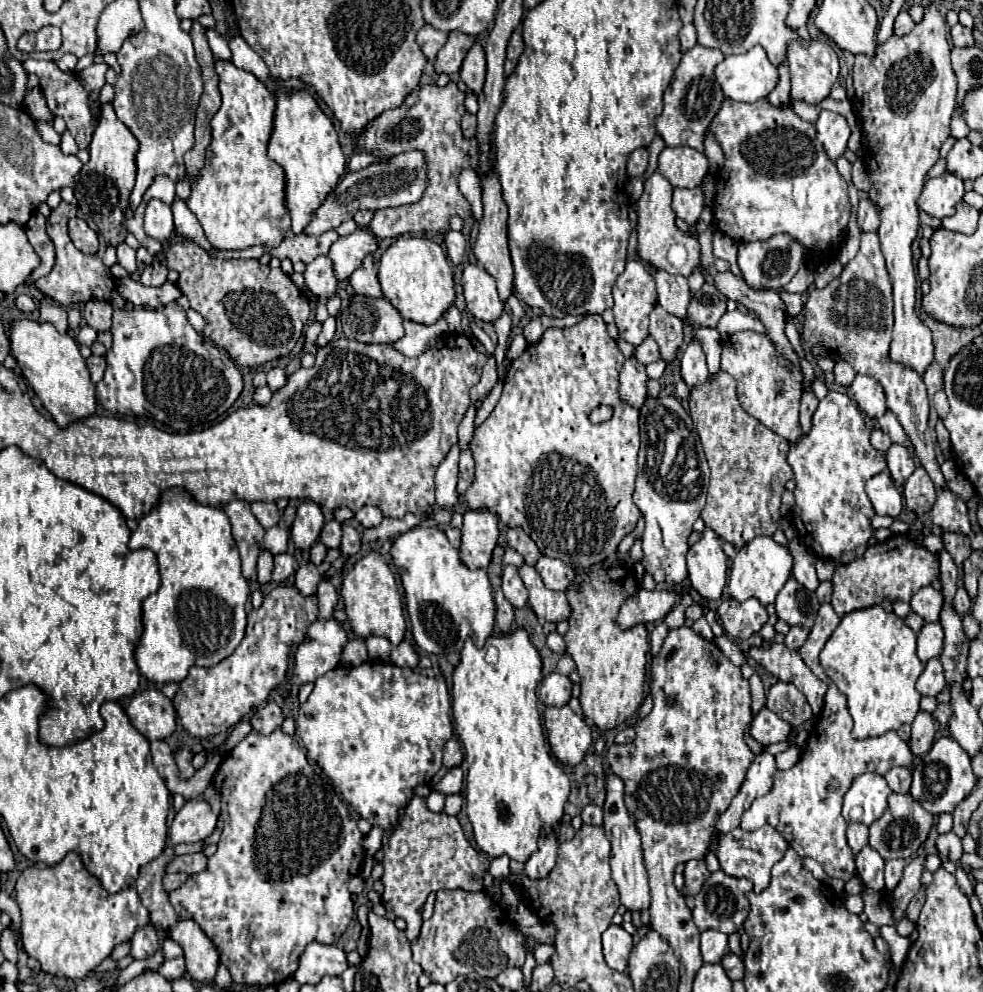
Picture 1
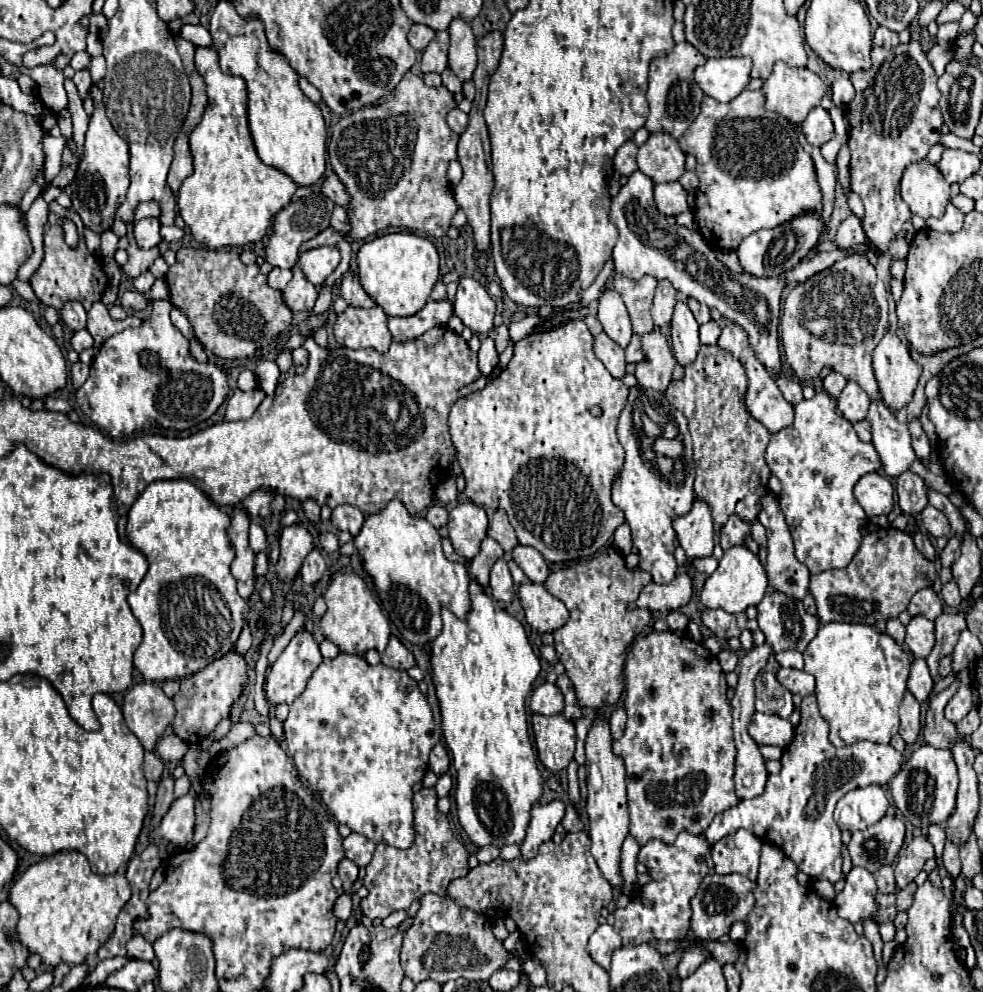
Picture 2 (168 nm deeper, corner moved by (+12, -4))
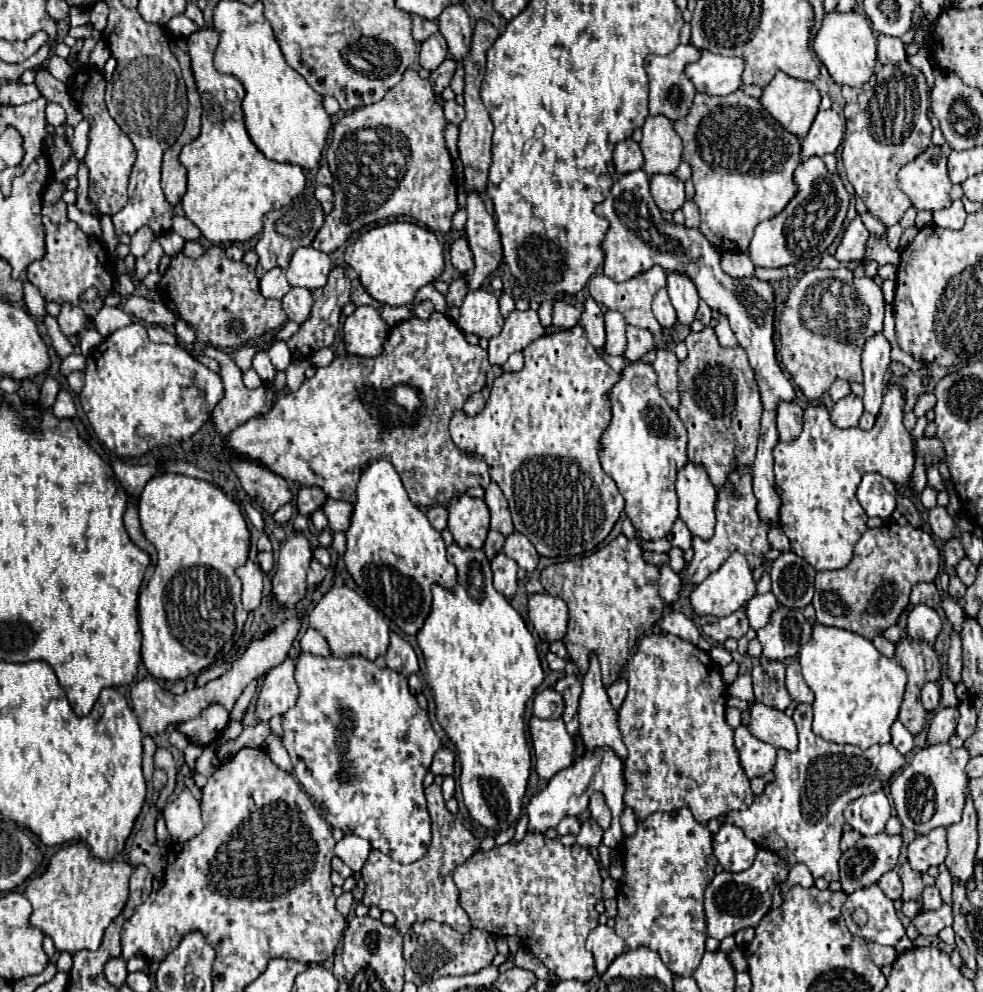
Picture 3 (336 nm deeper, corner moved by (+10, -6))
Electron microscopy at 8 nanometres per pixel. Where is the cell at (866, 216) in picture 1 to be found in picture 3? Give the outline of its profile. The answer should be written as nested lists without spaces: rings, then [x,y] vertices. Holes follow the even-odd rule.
[[[855,217],[849,227],[845,229],[845,235],[837,247],[835,257],[839,261],[861,261],[863,253],[865,253],[865,241],[869,237],[869,231],[865,229],[863,221],[859,217]]]

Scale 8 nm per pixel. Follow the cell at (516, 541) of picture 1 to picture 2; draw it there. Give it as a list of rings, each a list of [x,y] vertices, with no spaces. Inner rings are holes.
[[[497,509],[493,513],[493,519],[491,519],[491,525],[489,525],[489,531],[487,531],[489,537],[493,537],[503,549],[505,553],[511,553],[513,547],[517,545],[517,537],[515,537],[515,531],[507,519],[507,513],[503,509]]]

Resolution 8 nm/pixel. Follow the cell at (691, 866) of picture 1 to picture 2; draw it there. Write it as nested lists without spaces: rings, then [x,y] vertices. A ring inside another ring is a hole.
[[[679,833],[673,845],[665,845],[663,841],[649,841],[641,847],[637,859],[647,867],[651,881],[639,889],[639,899],[641,901],[631,901],[627,907],[619,907],[615,911],[615,929],[623,939],[623,945],[639,945],[639,943],[649,943],[653,939],[657,941],[679,941],[685,939],[689,933],[689,919],[691,919],[691,897],[697,893],[699,883],[703,877],[709,873],[713,867],[711,861],[711,845],[705,841],[703,835],[693,835],[693,833]]]

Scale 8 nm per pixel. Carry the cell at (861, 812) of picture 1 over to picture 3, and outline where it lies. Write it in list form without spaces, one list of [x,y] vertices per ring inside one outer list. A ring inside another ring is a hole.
[[[883,791],[863,795],[855,801],[851,801],[845,809],[845,821],[861,835],[877,835],[877,833],[885,831],[885,823],[889,821],[889,817],[891,817],[891,805],[889,805],[889,799],[885,797]]]

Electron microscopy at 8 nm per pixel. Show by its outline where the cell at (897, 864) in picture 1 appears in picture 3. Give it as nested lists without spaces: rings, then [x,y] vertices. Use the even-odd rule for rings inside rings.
[[[887,871],[879,881],[877,885],[881,887],[881,891],[889,897],[889,899],[899,899],[901,897],[901,879],[897,875],[897,871]]]

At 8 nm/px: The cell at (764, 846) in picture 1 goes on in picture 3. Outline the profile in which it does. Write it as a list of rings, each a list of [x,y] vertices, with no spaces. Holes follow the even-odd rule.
[[[723,825],[713,837],[713,853],[725,871],[735,873],[753,865],[757,845],[751,843],[751,839],[747,839],[739,827]]]

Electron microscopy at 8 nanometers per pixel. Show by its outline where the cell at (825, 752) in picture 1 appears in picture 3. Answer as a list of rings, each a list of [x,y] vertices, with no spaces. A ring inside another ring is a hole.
[[[799,703],[793,721],[799,729],[797,751],[779,749],[773,767],[775,779],[753,799],[745,811],[731,811],[725,821],[711,819],[709,831],[715,835],[723,823],[737,825],[761,849],[777,853],[787,863],[805,863],[811,875],[827,881],[839,879],[839,841],[843,829],[843,809],[849,801],[879,791],[895,771],[905,765],[905,757],[891,745],[871,745],[867,751],[851,745],[837,745],[817,737],[811,731],[813,707]]]

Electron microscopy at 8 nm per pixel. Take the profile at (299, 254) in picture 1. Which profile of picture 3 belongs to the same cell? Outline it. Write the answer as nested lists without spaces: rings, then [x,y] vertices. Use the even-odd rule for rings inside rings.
[[[407,69],[401,83],[389,89],[381,101],[347,113],[333,127],[333,141],[327,147],[327,161],[333,173],[335,193],[333,213],[325,217],[325,225],[319,229],[313,247],[323,253],[333,253],[347,243],[351,233],[389,217],[411,217],[415,223],[435,233],[451,231],[451,217],[459,207],[453,161],[445,145],[445,127],[447,119],[443,115],[443,105],[437,101],[435,89],[413,69]]]

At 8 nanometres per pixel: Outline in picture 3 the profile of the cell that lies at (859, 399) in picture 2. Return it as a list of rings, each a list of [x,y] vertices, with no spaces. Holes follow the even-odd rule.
[[[849,393],[847,397],[843,397],[831,409],[831,419],[841,429],[857,427],[861,415],[863,415],[863,403],[855,393]]]

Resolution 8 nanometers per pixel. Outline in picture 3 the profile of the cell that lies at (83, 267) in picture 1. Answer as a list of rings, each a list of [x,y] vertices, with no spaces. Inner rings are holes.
[[[63,201],[43,205],[43,227],[45,227],[45,255],[43,259],[27,267],[27,279],[41,291],[45,301],[55,301],[59,305],[75,303],[87,313],[89,319],[95,317],[113,287],[113,279],[109,275],[111,261],[107,259],[107,253],[103,251],[103,247],[95,243],[93,237],[85,235],[77,223],[69,221],[67,205]],[[89,287],[95,287],[99,291],[99,297],[93,303],[83,303],[81,295]]]

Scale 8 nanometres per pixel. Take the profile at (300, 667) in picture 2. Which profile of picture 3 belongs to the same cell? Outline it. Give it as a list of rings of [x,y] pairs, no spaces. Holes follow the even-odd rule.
[[[287,655],[287,659],[273,667],[261,685],[255,715],[259,721],[269,721],[273,715],[283,715],[291,709],[299,697],[299,687],[295,681],[297,655]]]

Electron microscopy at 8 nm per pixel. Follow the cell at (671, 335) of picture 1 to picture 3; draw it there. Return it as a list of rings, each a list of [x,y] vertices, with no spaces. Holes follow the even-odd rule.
[[[655,349],[655,361],[651,363],[653,371],[657,373],[657,387],[661,395],[667,399],[667,403],[677,409],[679,405],[679,393],[677,393],[677,357],[673,351],[667,349]]]

